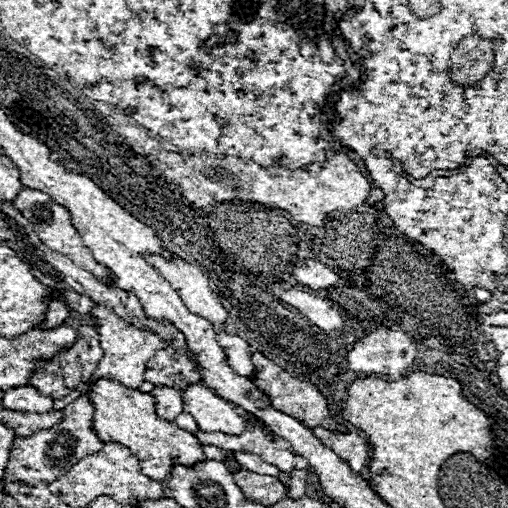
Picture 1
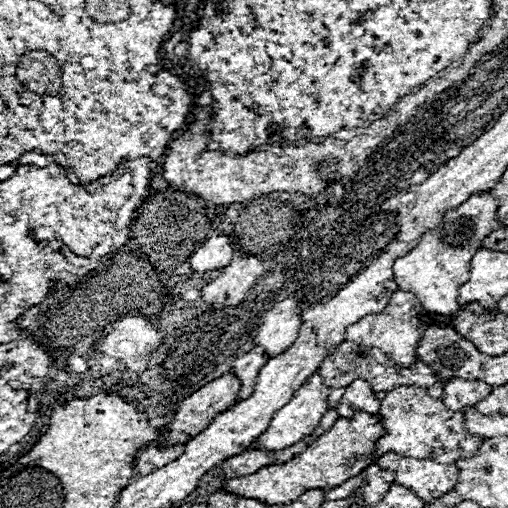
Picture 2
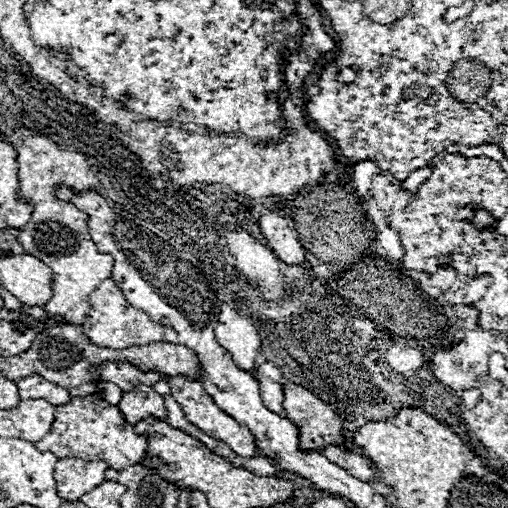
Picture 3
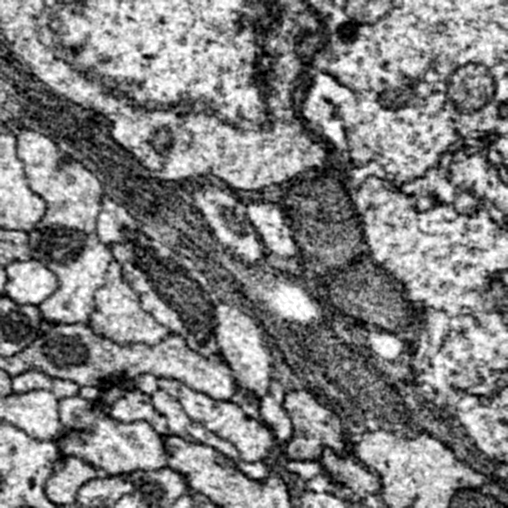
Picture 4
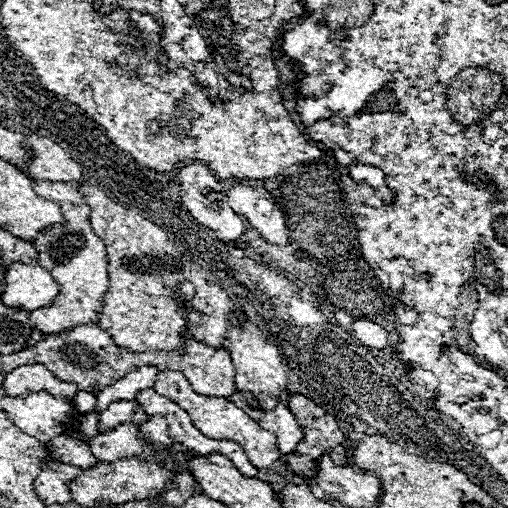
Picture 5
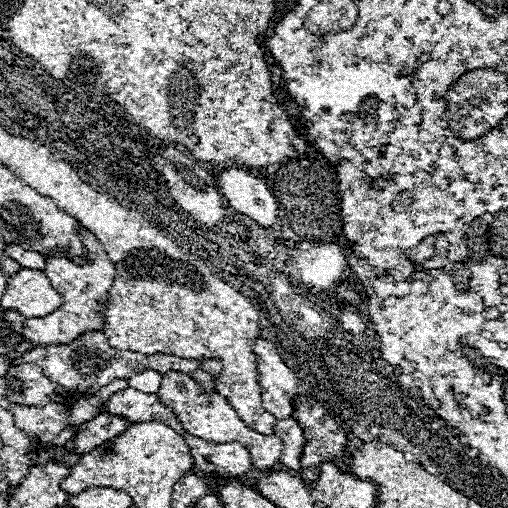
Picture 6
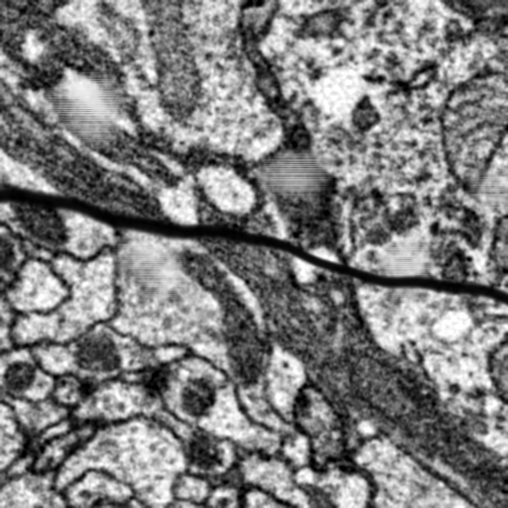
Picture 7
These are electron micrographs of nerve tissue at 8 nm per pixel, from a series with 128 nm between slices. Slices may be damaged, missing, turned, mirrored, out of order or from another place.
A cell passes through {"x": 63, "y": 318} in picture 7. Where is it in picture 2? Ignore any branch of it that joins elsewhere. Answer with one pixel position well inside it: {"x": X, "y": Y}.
{"x": 440, "y": 263}

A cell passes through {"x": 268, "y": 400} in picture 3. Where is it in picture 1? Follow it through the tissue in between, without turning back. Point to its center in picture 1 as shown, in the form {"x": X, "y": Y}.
{"x": 238, "y": 353}

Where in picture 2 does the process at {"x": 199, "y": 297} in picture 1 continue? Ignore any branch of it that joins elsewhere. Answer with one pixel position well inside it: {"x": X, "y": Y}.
{"x": 280, "y": 328}

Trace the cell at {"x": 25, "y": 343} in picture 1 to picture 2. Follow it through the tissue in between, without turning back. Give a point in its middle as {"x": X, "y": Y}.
{"x": 451, "y": 357}

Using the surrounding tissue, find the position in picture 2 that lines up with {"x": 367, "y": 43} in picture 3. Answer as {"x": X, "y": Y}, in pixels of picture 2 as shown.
{"x": 140, "y": 43}

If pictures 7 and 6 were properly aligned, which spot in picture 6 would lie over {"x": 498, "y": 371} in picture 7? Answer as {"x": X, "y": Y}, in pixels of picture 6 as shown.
{"x": 496, "y": 385}

